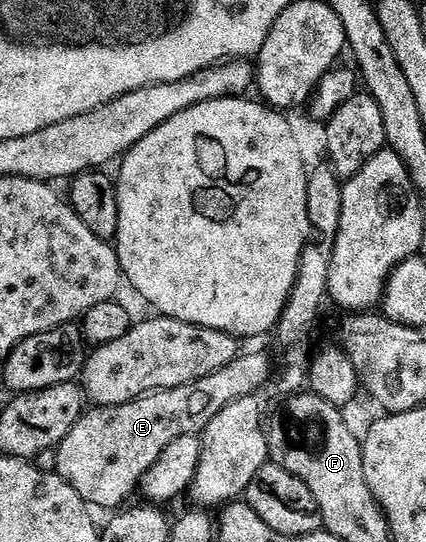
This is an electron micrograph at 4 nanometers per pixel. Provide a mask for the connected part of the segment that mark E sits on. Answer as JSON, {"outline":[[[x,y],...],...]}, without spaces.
{"outline":[[[249,353],[246,355],[239,355],[227,367],[223,367],[219,371],[215,371],[211,375],[207,375],[198,381],[187,383],[183,387],[175,387],[174,389],[158,389],[156,393],[147,393],[144,397],[136,397],[133,401],[128,401],[122,405],[102,405],[100,407],[90,408],[88,411],[82,413],[81,418],[75,423],[75,427],[71,427],[69,434],[62,439],[60,445],[57,446],[55,452],[57,455],[56,472],[60,473],[62,477],[68,481],[71,487],[75,487],[75,491],[83,498],[90,506],[96,507],[98,505],[101,509],[113,509],[109,511],[117,511],[126,504],[125,500],[132,495],[133,492],[138,492],[139,486],[144,482],[147,471],[151,471],[151,467],[159,459],[159,455],[163,455],[163,451],[175,439],[179,439],[183,435],[197,435],[207,427],[213,416],[223,411],[229,404],[241,397],[248,397],[250,394],[256,394],[260,385],[265,381],[265,357],[261,353]]]}

